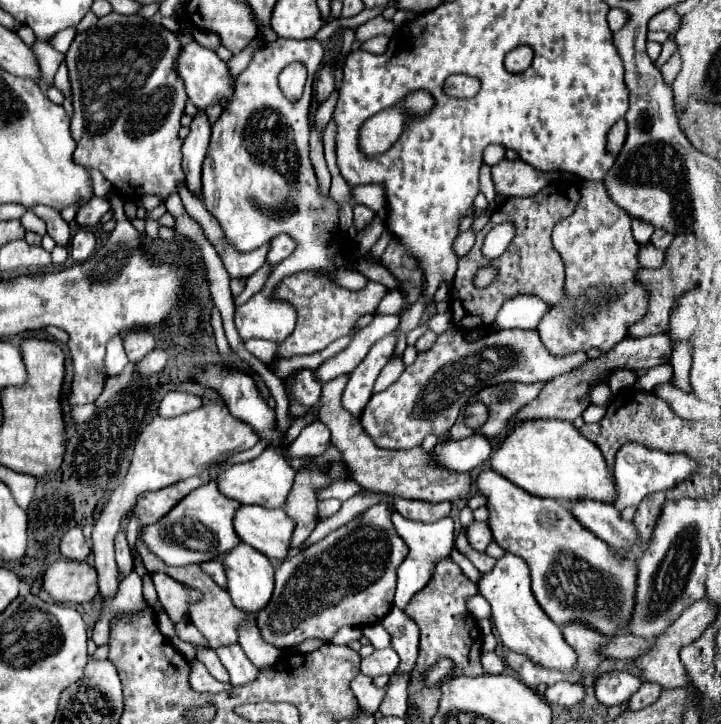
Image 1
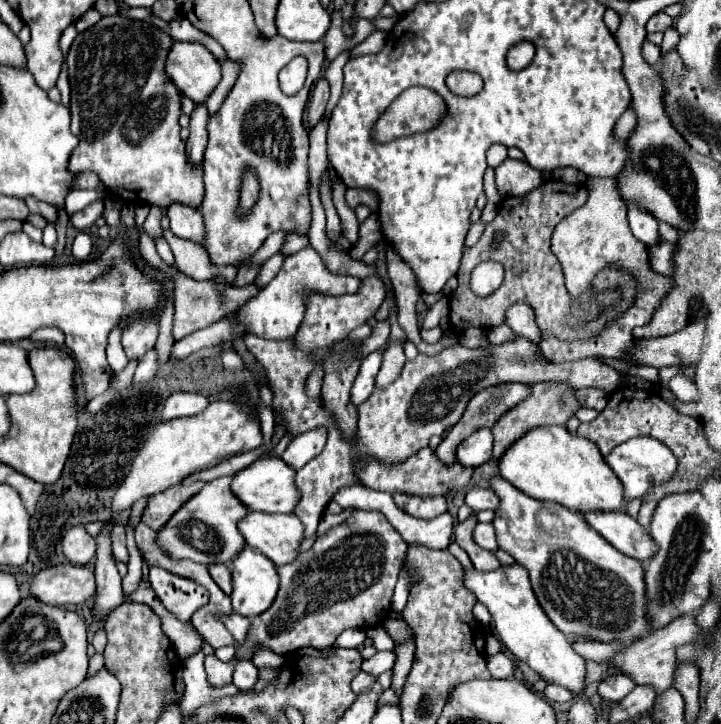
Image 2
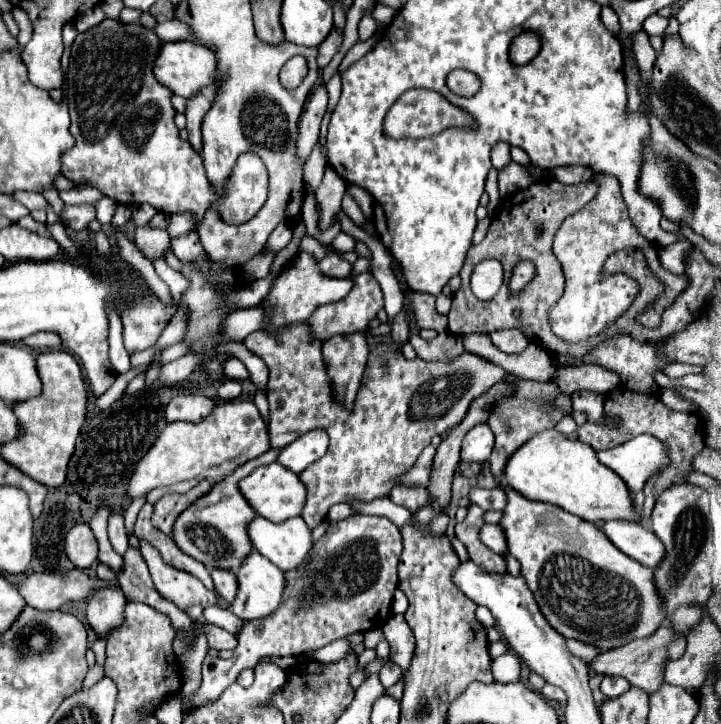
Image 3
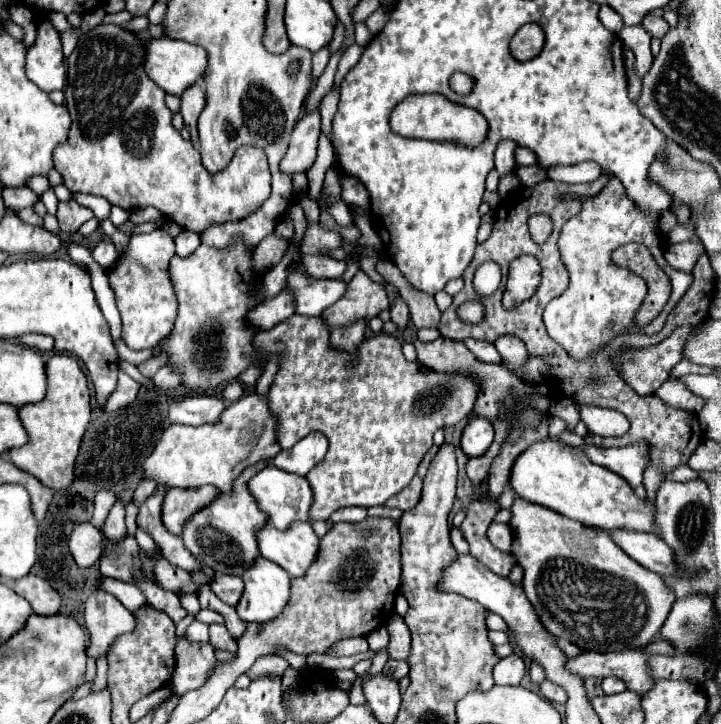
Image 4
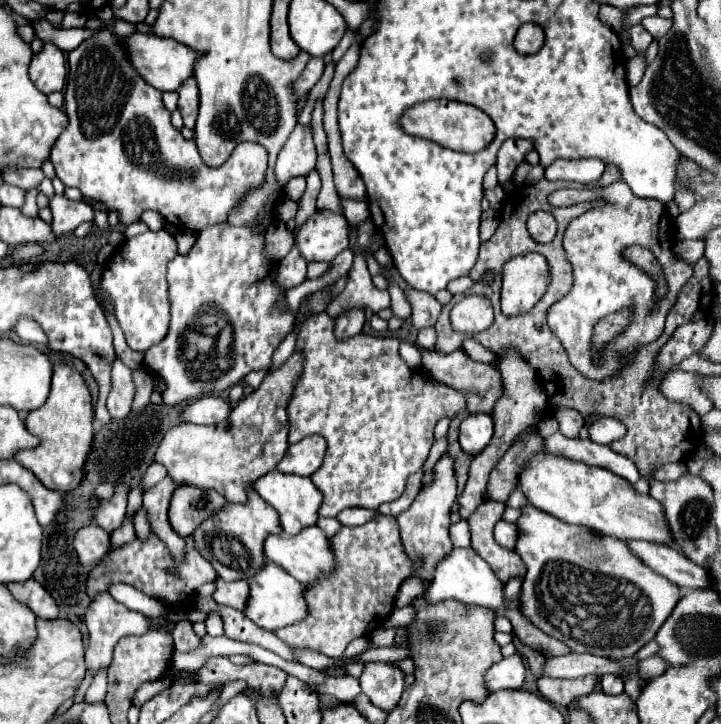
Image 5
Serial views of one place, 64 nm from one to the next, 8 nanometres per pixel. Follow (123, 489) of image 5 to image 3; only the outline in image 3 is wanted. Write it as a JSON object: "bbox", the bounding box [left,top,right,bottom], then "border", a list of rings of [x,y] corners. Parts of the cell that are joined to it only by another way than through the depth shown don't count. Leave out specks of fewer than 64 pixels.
{"bbox":[108,510,128,554],"border":[[[114,510],[108,518],[108,536],[110,536],[114,550],[118,554],[124,554],[126,548],[128,548],[128,534],[126,534],[126,528],[124,528],[124,516],[118,510]]]}

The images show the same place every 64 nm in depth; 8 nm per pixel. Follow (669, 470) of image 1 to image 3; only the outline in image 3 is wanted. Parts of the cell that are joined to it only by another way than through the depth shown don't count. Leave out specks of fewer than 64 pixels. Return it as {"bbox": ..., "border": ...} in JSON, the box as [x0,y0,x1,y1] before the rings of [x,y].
{"bbox":[596,434,668,494],"border":[[[648,434],[636,436],[610,450],[598,450],[596,458],[614,470],[626,482],[632,494],[642,490],[646,480],[668,464],[666,448]]]}

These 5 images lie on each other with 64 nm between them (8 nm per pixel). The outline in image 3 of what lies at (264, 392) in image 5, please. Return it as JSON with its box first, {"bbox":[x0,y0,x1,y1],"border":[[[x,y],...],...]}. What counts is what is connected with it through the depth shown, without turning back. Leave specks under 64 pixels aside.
{"bbox":[128,400,270,498],"border":[[[252,400],[222,402],[216,406],[216,412],[212,412],[212,416],[208,416],[208,420],[200,424],[168,424],[158,436],[156,444],[140,460],[132,480],[128,482],[128,494],[132,498],[142,496],[158,486],[172,486],[190,478],[202,478],[218,484],[236,468],[240,468],[248,460],[258,458],[270,448],[268,424],[260,416]]]}

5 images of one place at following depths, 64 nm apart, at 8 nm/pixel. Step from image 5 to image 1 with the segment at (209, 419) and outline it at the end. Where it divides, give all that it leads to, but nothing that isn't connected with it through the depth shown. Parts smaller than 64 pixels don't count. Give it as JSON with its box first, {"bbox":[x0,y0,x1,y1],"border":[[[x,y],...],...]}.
{"bbox":[158,392,202,418],"border":[[[168,392],[158,408],[158,414],[162,418],[174,418],[186,412],[192,412],[196,408],[202,406],[202,398],[194,396],[194,394],[186,394],[186,392]]]}

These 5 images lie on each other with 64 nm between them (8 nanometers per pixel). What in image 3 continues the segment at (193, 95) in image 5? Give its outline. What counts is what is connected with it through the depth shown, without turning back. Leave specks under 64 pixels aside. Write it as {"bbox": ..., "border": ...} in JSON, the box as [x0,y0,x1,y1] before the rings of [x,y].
{"bbox":[186,88,212,150],"border":[[[208,88],[200,90],[196,96],[186,100],[186,130],[188,130],[188,140],[194,150],[202,148],[202,136],[200,136],[200,120],[204,112],[212,104],[212,92]]]}

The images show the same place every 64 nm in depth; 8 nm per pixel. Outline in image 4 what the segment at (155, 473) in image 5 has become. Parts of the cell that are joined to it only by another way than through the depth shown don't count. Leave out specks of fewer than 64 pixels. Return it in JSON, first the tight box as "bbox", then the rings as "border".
{"bbox":[134,478,158,506],"border":[[[142,478],[140,484],[138,484],[138,488],[136,488],[136,492],[134,492],[134,502],[136,502],[136,506],[138,506],[142,500],[146,500],[146,498],[156,490],[156,486],[158,486],[156,480],[152,480],[152,478]]]}

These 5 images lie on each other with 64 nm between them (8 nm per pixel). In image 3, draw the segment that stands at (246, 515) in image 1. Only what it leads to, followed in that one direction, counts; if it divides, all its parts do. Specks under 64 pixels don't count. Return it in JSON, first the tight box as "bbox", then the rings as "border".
{"bbox":[250,516,312,570],"border":[[[258,516],[250,526],[254,548],[282,570],[298,568],[312,548],[312,532],[302,518],[272,524]]]}

